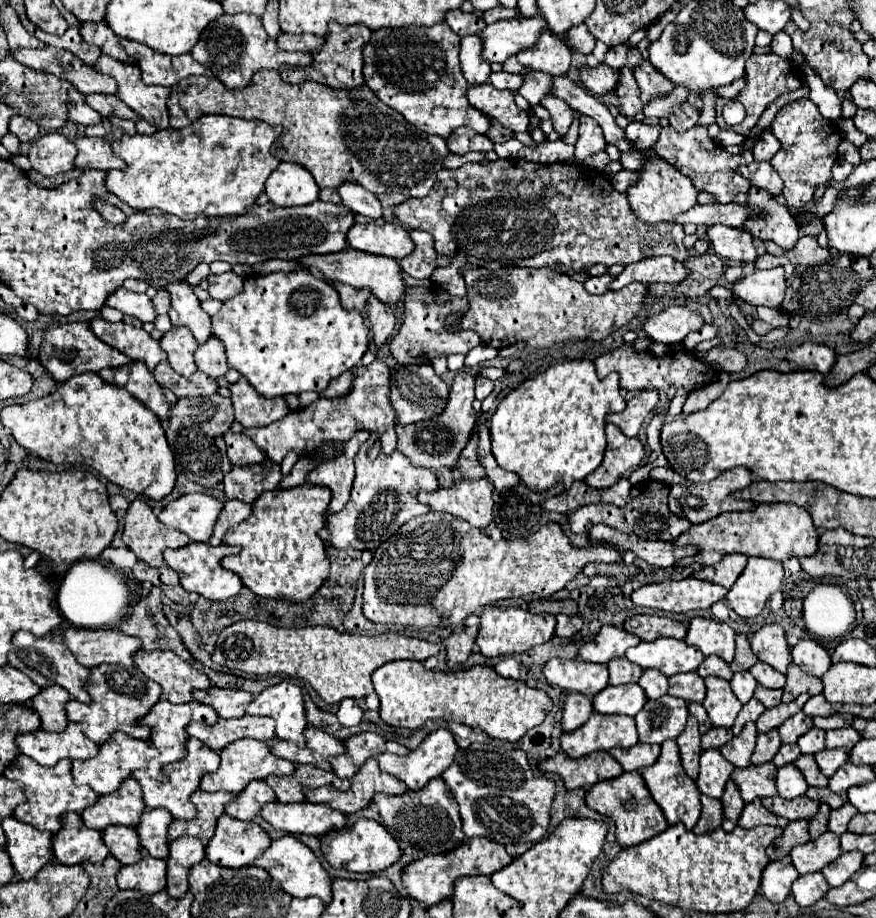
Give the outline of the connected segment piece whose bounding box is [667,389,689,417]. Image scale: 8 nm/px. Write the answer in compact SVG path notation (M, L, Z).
M679 389L677 391L677 395L673 397L673 401L671 401L671 407L669 407L669 415L673 415L673 417L677 417L677 415L681 415L681 409L683 409L683 405L685 405L685 401L687 401L687 395L689 395L689 391L687 389Z

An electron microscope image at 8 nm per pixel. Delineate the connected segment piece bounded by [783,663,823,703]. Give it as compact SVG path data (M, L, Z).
M795 663L789 665L787 671L787 683L783 687L783 701L793 701L797 695L801 693L809 693L809 695L817 695L823 691L823 683L819 677L811 677L805 671L801 671Z

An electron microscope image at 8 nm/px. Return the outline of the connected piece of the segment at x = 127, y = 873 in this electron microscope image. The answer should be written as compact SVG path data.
M145 849L141 851L143 859L135 865L123 867L119 871L117 883L119 889L133 889L145 895L159 893L167 887L167 865L163 859L151 857Z

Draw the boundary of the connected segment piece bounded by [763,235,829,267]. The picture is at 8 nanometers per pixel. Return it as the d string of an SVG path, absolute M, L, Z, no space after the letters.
M801 235L797 245L793 249L782 249L779 245L771 243L771 241L763 241L767 253L778 257L786 257L793 265L799 267L809 267L809 265L817 265L829 259L829 249L827 247L819 247L817 237L807 237Z

